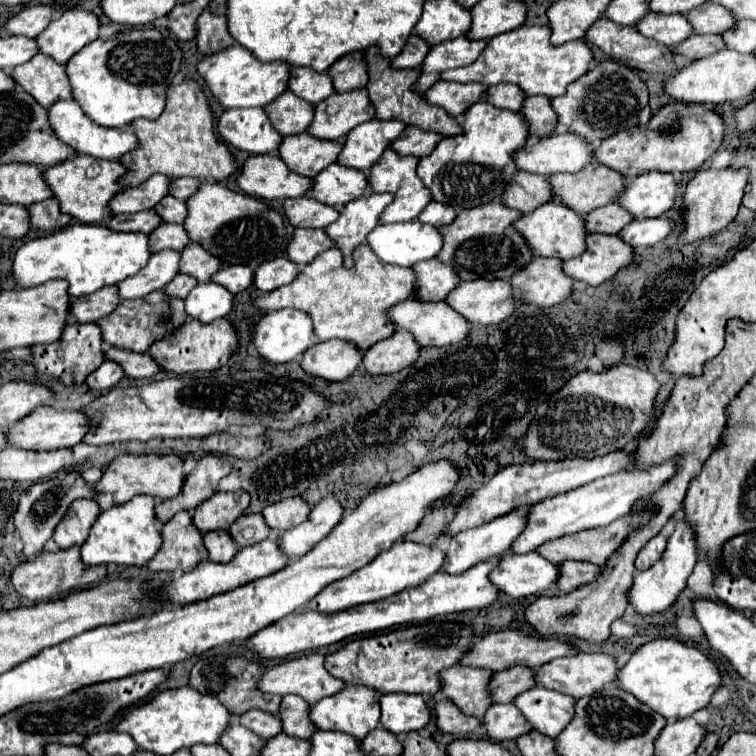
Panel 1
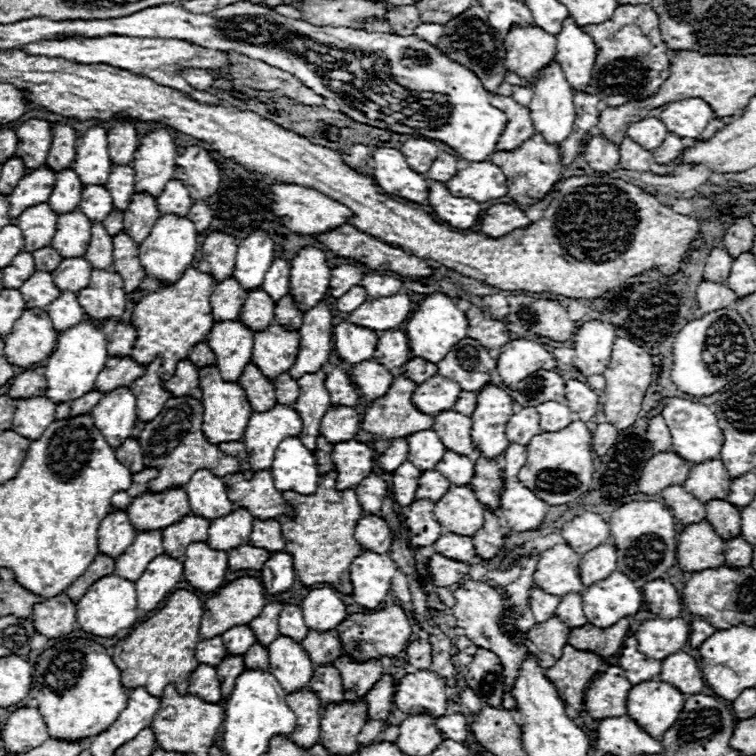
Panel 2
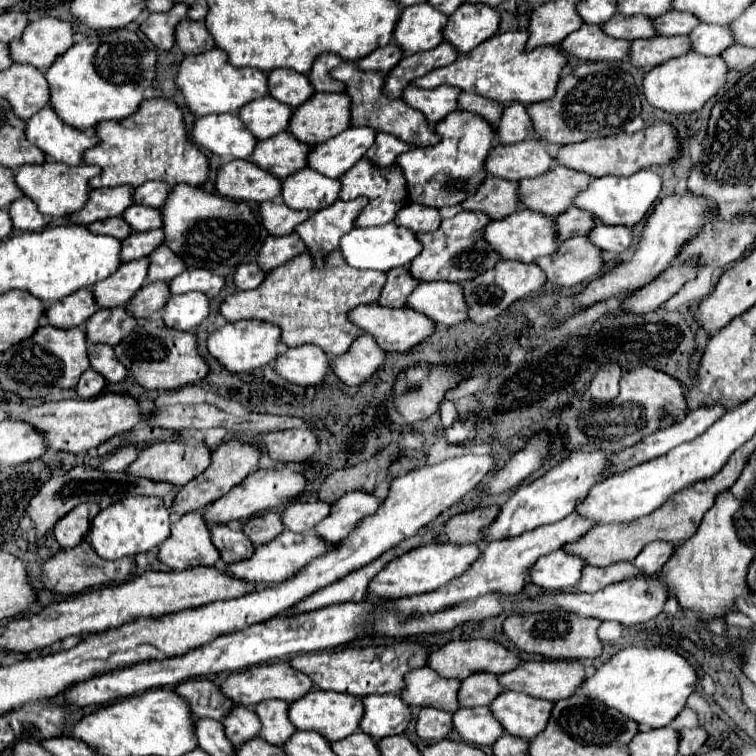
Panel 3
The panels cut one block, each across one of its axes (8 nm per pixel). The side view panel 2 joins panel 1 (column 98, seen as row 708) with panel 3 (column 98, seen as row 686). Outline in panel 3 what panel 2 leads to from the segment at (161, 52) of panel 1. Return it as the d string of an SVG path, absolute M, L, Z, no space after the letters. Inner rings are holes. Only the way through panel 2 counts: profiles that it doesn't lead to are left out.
M126 28L88 36L76 42L46 72L52 90L50 102L66 124L80 130L94 128L104 120L128 118L140 108L142 94L156 76L156 58L156 48Z

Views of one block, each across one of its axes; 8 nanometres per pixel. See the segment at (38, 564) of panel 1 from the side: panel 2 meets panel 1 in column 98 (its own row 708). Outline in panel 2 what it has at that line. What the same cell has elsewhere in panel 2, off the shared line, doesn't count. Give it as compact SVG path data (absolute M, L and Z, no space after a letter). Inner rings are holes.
M570 644L564 646L564 654L556 660L552 668L546 670L546 676L554 680L558 694L566 700L566 714L576 718L584 708L584 692L590 680L600 672L604 664L602 656L596 652L576 650Z

